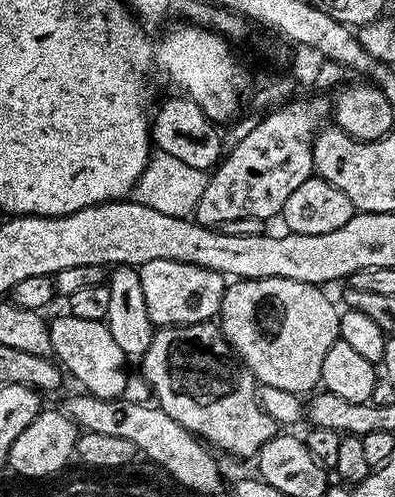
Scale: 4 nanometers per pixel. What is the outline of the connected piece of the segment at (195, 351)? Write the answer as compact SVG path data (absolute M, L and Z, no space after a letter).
M214 320L160 328L154 334L149 349L143 354L141 364L144 379L155 385L154 400L159 408L165 411L165 415L169 415L169 419L177 419L181 427L194 433L208 446L216 450L224 449L235 457L254 458L261 447L265 447L265 443L275 437L277 426L275 420L261 407L255 377L247 370L246 365L233 356L231 345Z

